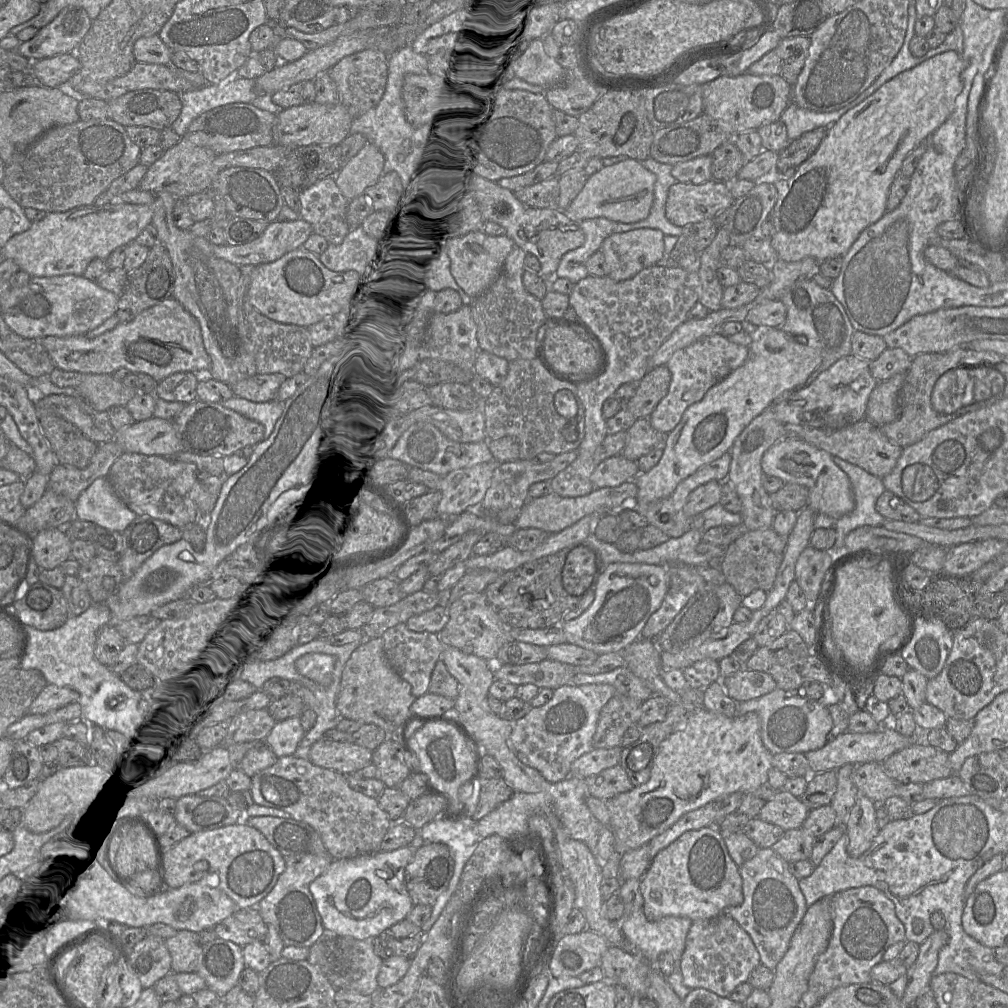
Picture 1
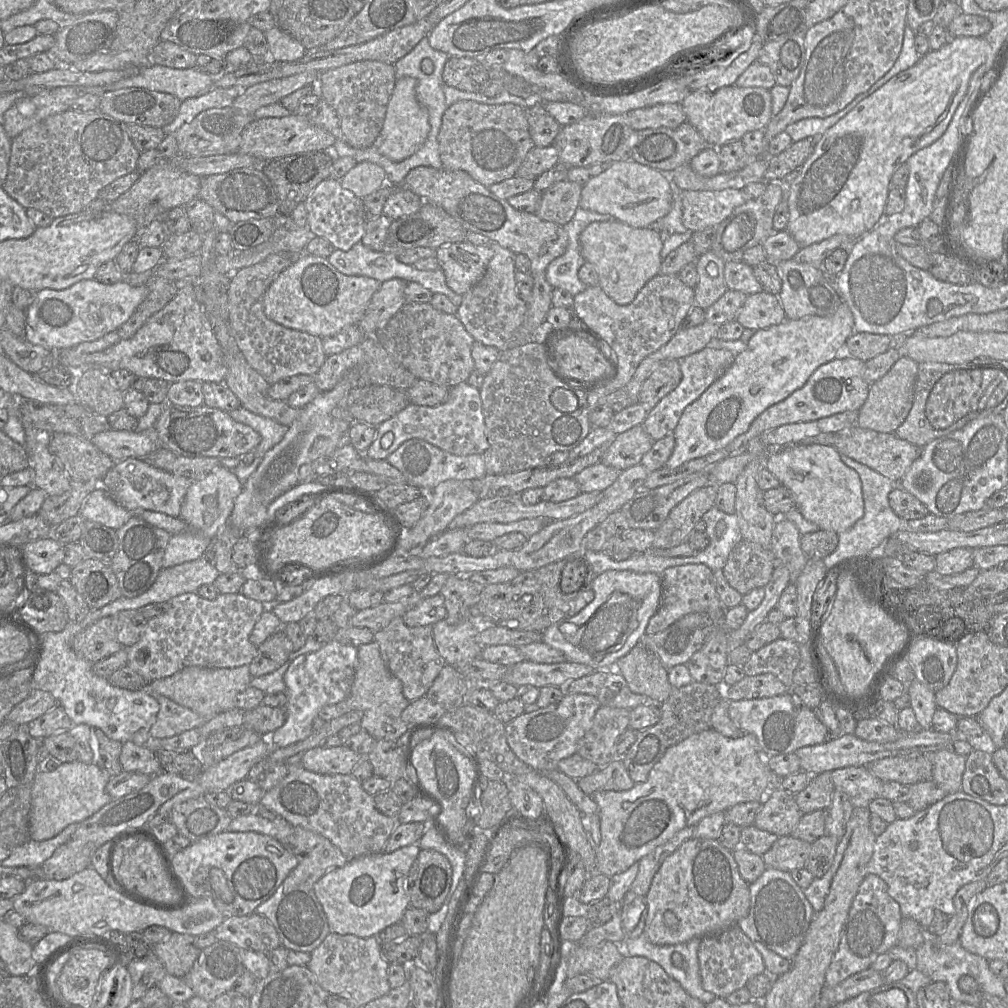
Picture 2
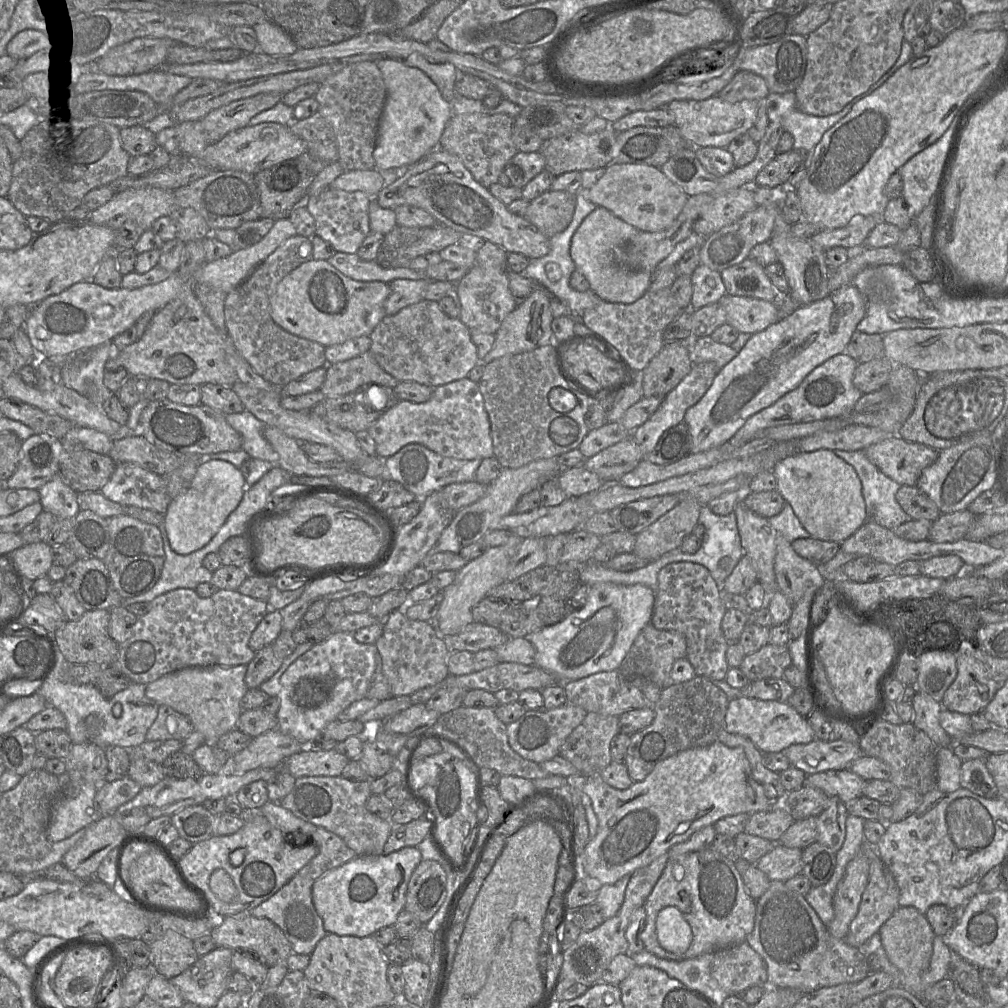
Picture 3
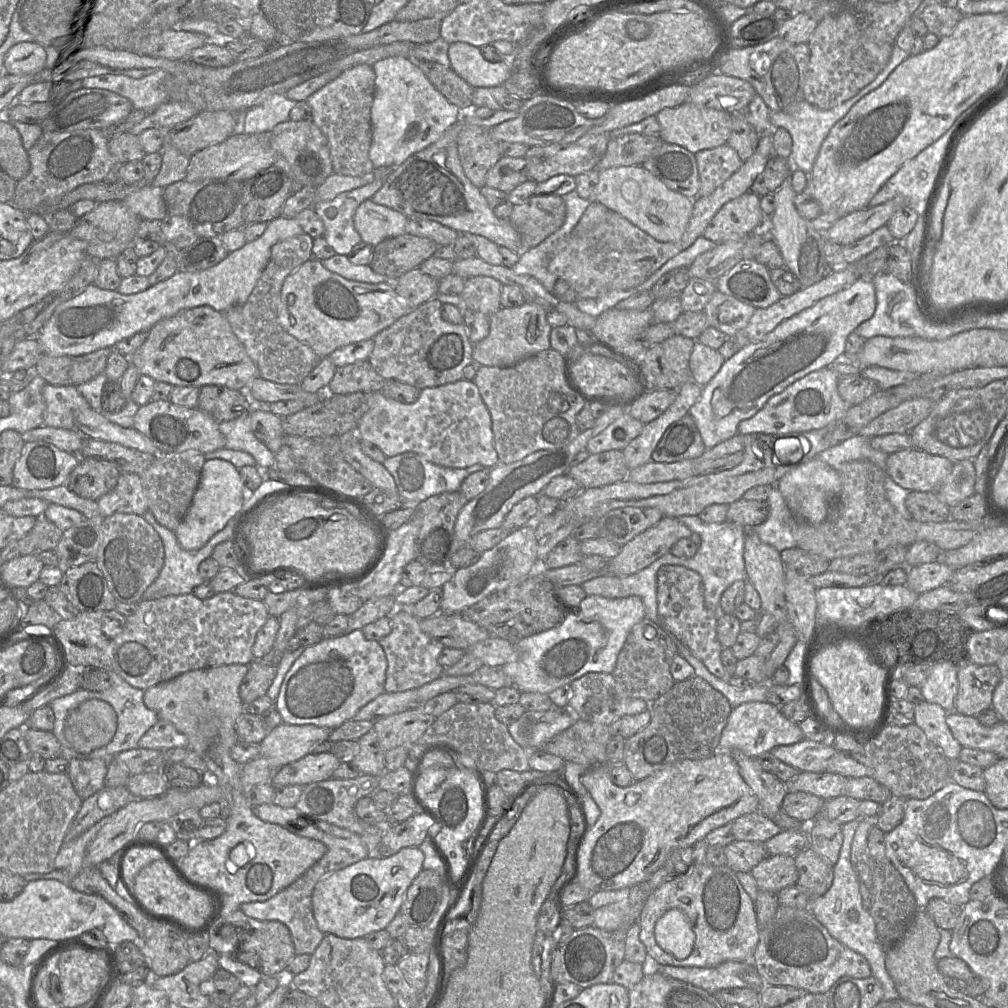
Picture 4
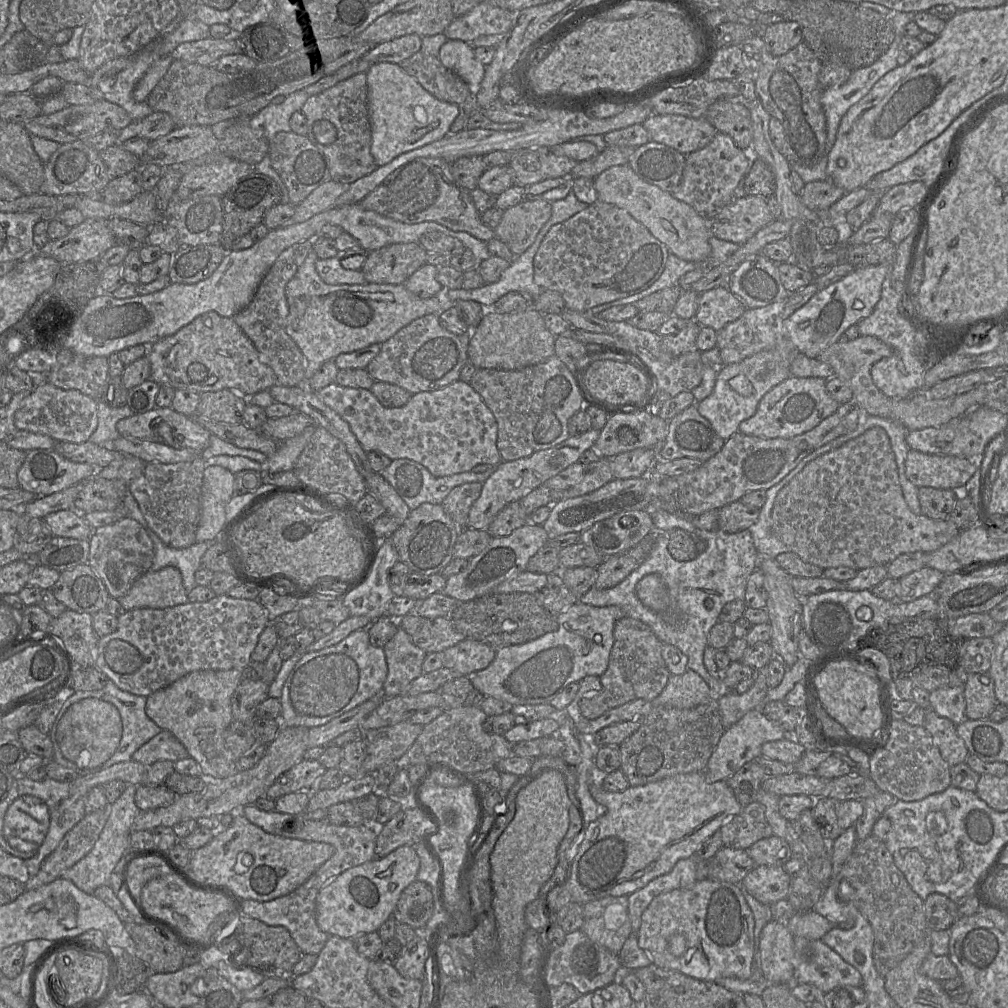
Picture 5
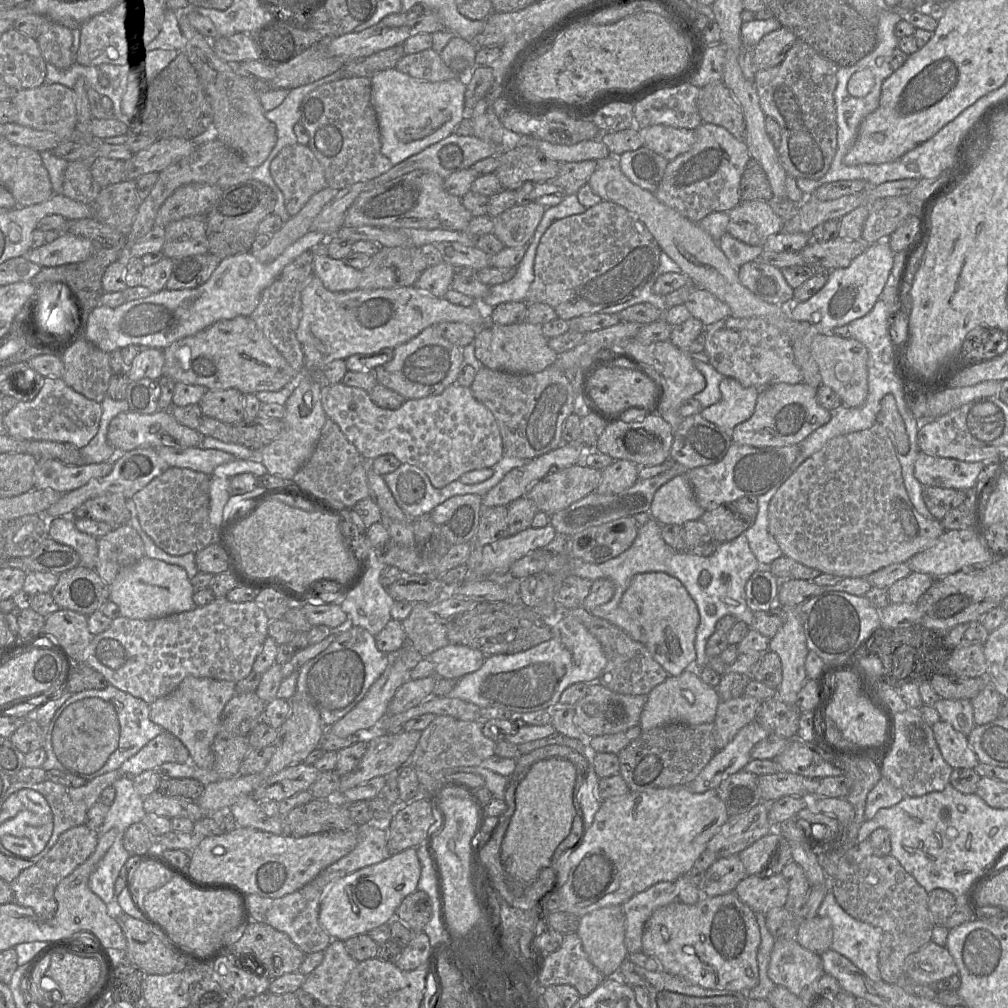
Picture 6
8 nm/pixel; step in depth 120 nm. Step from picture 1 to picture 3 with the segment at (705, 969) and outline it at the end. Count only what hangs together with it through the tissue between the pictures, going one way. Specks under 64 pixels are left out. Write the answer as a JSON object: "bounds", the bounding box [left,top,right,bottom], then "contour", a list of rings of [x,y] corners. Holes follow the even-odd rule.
{"bounds":[711,941,768,995],"contour":[[[747,941],[714,951],[711,975],[730,995],[751,986],[768,987],[765,963]]]}

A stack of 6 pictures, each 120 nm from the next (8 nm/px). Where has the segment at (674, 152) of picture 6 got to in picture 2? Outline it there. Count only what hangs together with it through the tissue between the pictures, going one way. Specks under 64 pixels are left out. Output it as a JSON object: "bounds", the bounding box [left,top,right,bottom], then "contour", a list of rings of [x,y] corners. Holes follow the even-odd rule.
{"bounds":[681,87,772,148],"contour":[[[721,87],[715,91],[691,91],[681,103],[690,123],[705,139],[709,147],[719,148],[727,142],[741,140],[747,132],[764,130],[772,118],[772,96],[761,87]]]}

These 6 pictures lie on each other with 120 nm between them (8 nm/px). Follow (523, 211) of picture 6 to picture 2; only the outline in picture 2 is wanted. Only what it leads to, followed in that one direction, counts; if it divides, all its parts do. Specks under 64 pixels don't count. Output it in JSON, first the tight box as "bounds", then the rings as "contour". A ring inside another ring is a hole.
{"bounds":[535,179,581,225],"contour":[[[567,179],[553,184],[542,192],[535,214],[544,221],[565,225],[579,207],[581,188],[579,184]]]}

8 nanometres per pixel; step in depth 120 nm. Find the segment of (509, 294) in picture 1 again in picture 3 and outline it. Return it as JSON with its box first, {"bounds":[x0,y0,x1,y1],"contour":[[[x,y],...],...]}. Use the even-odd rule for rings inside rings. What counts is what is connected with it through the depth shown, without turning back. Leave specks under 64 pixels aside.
{"bounds":[455,242,517,334],"contour":[[[485,242],[482,248],[477,251],[475,264],[468,270],[465,276],[455,284],[455,290],[460,300],[459,319],[469,330],[495,334],[505,317],[516,308],[517,304],[509,290],[506,258],[507,252],[504,249],[492,242]]]}

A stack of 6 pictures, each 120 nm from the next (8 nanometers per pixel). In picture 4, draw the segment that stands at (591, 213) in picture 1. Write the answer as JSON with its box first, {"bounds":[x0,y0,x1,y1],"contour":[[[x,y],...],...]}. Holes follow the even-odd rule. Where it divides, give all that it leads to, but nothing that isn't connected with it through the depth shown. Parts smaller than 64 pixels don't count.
{"bounds":[593,165,693,242],"contour":[[[642,165],[601,170],[593,200],[626,218],[660,242],[680,240],[693,211],[693,199],[671,190]]]}

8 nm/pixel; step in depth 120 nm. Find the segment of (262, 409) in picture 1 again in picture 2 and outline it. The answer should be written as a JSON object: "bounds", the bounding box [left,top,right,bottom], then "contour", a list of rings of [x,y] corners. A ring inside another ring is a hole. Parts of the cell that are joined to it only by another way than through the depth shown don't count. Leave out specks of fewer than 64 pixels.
{"bounds":[228,406,288,456],"contour":[[[242,406],[228,413],[235,421],[250,426],[260,434],[261,441],[255,448],[255,456],[264,456],[269,449],[283,439],[288,429],[287,426],[271,418],[255,414]]]}

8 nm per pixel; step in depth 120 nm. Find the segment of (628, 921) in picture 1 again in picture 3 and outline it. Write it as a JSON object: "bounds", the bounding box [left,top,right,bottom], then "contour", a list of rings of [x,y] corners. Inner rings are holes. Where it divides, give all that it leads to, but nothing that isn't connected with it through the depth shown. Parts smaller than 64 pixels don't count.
{"bounds":[630,950,730,1007],"contour":[[[646,950],[630,956],[636,965],[650,966],[662,970],[688,988],[705,995],[720,1007],[730,995],[719,987],[717,981],[711,975],[713,952],[688,960],[662,959]]]}

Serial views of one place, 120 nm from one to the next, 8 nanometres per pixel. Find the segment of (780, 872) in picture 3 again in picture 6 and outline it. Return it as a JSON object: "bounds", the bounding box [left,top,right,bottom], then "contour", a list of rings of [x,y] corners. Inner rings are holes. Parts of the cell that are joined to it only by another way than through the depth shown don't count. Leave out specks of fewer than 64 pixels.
{"bounds":[735,875,789,914],"contour":[[[748,875],[735,888],[736,895],[755,913],[767,914],[786,904],[789,886],[782,875]]]}

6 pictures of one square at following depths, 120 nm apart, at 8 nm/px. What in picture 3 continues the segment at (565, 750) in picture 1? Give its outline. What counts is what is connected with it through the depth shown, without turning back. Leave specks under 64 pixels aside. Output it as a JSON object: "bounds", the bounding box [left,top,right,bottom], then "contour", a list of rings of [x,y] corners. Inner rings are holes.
{"bounds":[507,703,588,764],"contour":[[[566,703],[548,710],[527,710],[518,720],[507,725],[508,743],[523,758],[541,764],[559,755],[560,747],[588,712]]]}

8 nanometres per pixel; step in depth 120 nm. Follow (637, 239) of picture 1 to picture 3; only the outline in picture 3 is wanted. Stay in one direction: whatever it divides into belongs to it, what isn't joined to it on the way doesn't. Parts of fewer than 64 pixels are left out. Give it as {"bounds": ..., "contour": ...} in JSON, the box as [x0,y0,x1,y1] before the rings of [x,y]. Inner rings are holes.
{"bounds":[570,206,652,304],"contour":[[[597,206],[574,232],[570,256],[576,270],[589,282],[590,290],[601,300],[631,304],[648,290],[652,272],[630,269],[622,263],[623,248],[639,232],[637,228],[600,206]]]}

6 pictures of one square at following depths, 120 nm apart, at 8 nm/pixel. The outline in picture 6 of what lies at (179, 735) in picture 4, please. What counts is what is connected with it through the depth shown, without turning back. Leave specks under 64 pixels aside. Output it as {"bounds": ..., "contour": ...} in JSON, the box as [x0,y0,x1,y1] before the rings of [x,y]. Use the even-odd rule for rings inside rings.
{"bounds":[121,731,190,777],"contour":[[[163,731],[121,766],[122,775],[135,777],[164,763],[190,762],[190,753],[173,734]]]}

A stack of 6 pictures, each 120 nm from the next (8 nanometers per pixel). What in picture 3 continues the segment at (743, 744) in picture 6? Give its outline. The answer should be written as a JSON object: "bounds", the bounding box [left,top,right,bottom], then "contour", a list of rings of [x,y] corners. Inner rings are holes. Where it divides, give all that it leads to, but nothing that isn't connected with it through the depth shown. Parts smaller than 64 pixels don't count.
{"bounds":[724,697,816,753],"contour":[[[739,697],[730,701],[725,718],[724,728],[729,733],[749,738],[762,753],[782,752],[794,744],[807,744],[816,739],[815,733],[806,717],[801,716],[787,702],[761,700],[758,698]]]}

